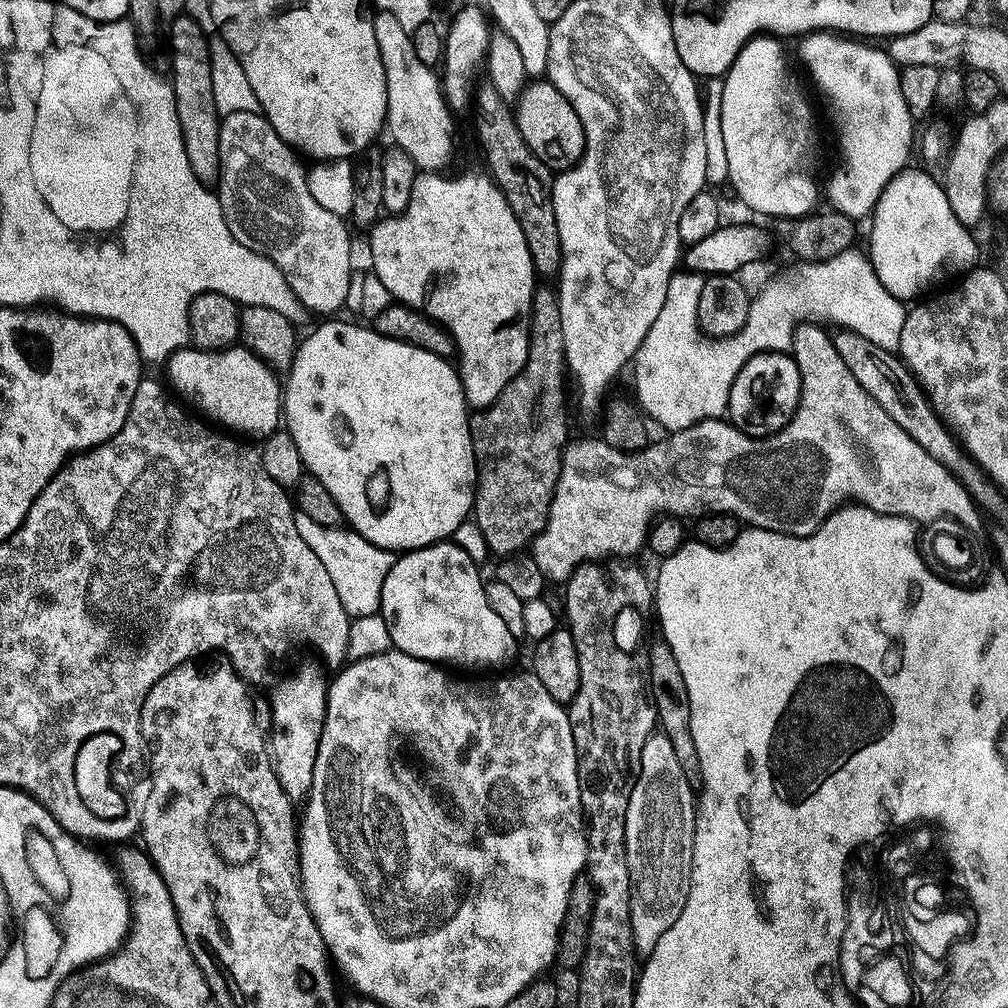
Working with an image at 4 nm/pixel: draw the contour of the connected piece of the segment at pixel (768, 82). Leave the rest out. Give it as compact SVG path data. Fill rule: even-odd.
M761 34L756 39L751 40L738 54L734 66L723 77L724 93L722 94L722 139L726 142L726 162L730 162L728 171L728 184L736 190L737 196L752 212L757 212L760 216L780 216L779 218L795 218L798 216L811 216L817 211L816 203L822 200L822 188L816 185L816 180L812 177L812 171L816 168L816 143L820 136L816 133L816 112L812 109L810 101L804 97L804 92L800 89L798 81L792 77L792 72L788 69L788 52L783 48L779 39L767 34Z

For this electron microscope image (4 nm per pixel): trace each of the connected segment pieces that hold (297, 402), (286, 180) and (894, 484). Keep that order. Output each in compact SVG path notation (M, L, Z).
M340 318L324 322L296 349L296 357L291 372L286 376L286 391L282 396L282 412L286 417L286 431L298 442L298 450L302 450L302 462L305 469L330 494L334 494L334 502L342 506L342 514L350 525L351 531L369 540L376 548L387 548L389 552L407 554L418 548L431 548L433 544L447 541L464 524L464 519L473 515L476 506L476 455L472 445L472 425L468 399L464 397L464 387L460 381L459 371L452 368L443 356L435 356L421 348L415 348L402 342L394 342L371 327L359 328L356 324L343 324Z
M260 112L230 114L221 119L218 195L224 217L230 226L230 234L234 234L234 238L242 242L246 250L274 262L309 313L317 312L324 316L320 318L332 318L339 313L336 311L345 307L349 297L354 271L352 236L348 233L349 225L345 217L330 214L330 210L325 210L314 199L314 194L310 194L308 172L300 165L299 159L301 157L292 145L276 133L267 116Z
M816 322L801 323L796 329L796 335L791 337L792 349L790 349L790 352L800 371L802 394L800 395L800 405L795 418L776 436L765 436L760 439L747 436L745 432L738 430L735 424L723 418L702 421L698 425L690 426L689 429L665 435L665 440L661 444L653 443L644 451L631 454L612 449L610 445L605 444L603 439L600 438L596 438L596 440L580 440L577 444L576 441L569 443L568 447L564 449L564 469L560 475L548 525L544 533L537 538L530 549L532 559L538 562L538 566L544 571L545 577L549 581L561 580L561 582L567 582L571 580L576 569L586 562L604 562L609 558L636 558L632 556L638 555L642 550L645 551L646 545L649 543L650 529L653 527L654 521L663 516L675 518L692 516L691 518L699 518L714 512L721 512L722 514L737 516L745 525L761 528L767 532L781 532L787 536L812 536L836 512L839 512L841 508L851 502L853 505L869 508L883 516L897 516L903 520L913 521L920 526L932 526L937 522L944 522L944 519L949 516L953 520L949 521L953 525L959 526L963 531L983 535L985 533L985 517L982 515L976 501L947 469L930 457L922 446L918 446L918 443L914 442L914 439L910 438L910 435L906 434L905 430L902 430L898 423L894 422L893 418L890 418L889 414L882 410L882 407L870 394L866 394L862 386L858 384L857 379L850 374L849 367L846 366L841 355L835 349L832 336L829 333L824 333L819 327L823 328Z

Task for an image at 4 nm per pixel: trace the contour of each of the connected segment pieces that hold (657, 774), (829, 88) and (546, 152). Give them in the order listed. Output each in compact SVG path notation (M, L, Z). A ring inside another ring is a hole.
M653 734L642 750L636 784L630 794L630 806L626 810L626 850L630 862L632 883L632 925L636 939L636 951L647 954L656 949L662 934L682 918L686 902L690 898L690 886L694 874L694 838L698 815L698 793L690 788L686 771L674 754L673 743L663 734Z
M818 32L809 34L799 41L800 44L800 60L804 63L806 71L812 75L812 80L816 83L818 91L824 95L824 100L828 103L828 108L832 111L832 124L836 127L836 144L840 147L840 165L836 168L836 173L828 180L828 188L826 184L826 200L829 200L831 211L841 212L842 215L850 217L852 220L863 221L863 216L871 217L876 209L876 204L882 198L883 192L897 175L905 171L909 167L908 159L912 156L912 123L914 117L912 111L906 106L906 100L902 98L902 86L900 82L901 69L889 58L887 51L880 50L878 52L874 48L867 48L867 43L855 42L853 39L845 38L840 34L829 34L827 32Z
M540 78L529 83L514 105L516 125L526 140L526 146L553 173L569 172L580 165L586 150L586 130L582 126L582 118L566 102L566 98L547 79Z

